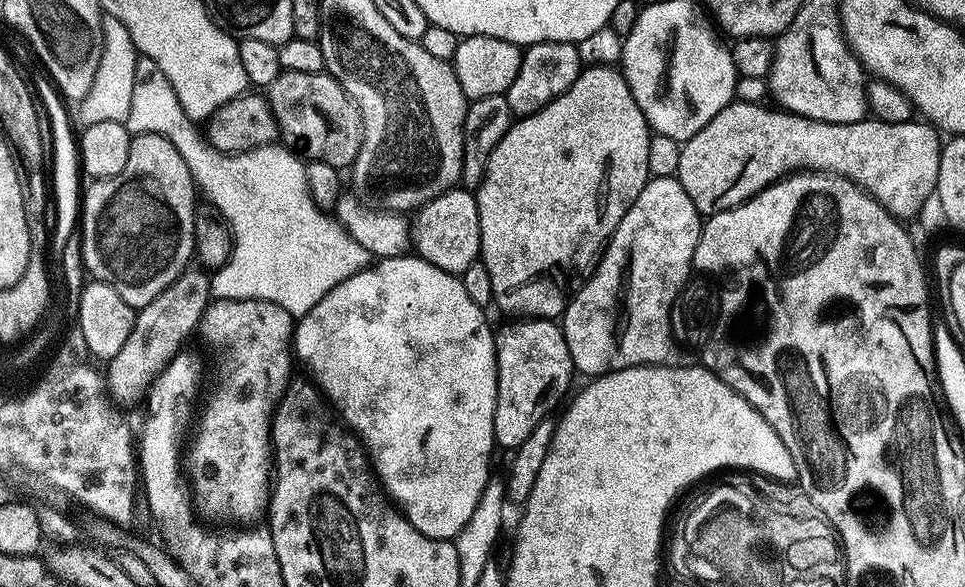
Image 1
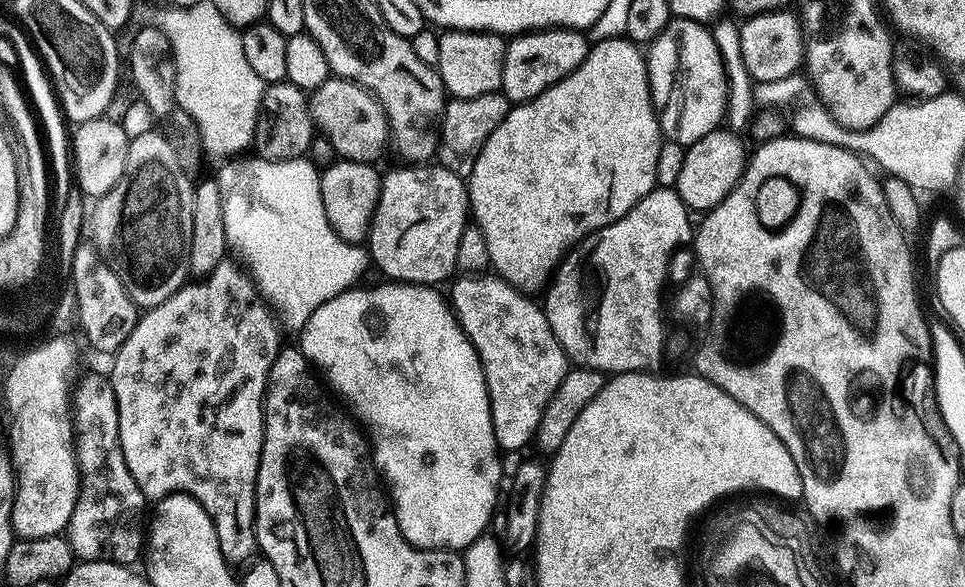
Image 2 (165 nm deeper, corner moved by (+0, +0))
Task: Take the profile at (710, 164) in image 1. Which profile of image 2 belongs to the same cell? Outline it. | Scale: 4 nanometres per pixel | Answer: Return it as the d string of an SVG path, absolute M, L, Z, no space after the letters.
M727 131L711 132L706 134L706 138L687 145L682 162L682 174L678 174L678 182L674 187L684 205L693 213L707 213L709 208L714 208L717 204L722 203L744 174L746 167L744 144L736 137L739 135L735 131Z

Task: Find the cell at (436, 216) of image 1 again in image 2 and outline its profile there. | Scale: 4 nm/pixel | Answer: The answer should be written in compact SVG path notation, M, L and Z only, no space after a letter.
M400 166L383 177L380 186L380 206L372 219L370 260L385 272L392 282L440 286L457 271L458 242L470 224L468 186L465 177L439 166Z

